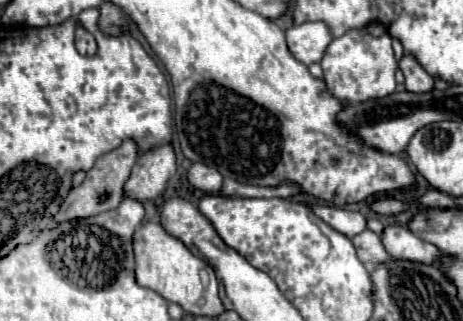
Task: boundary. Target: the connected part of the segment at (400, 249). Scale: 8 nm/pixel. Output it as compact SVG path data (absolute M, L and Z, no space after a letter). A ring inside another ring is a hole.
M402 225L384 227L382 245L394 259L402 259L402 261L436 263L440 257L440 251L434 245L416 237L410 229Z

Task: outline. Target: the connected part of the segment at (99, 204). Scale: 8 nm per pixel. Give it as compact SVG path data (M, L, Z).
M124 141L116 151L100 157L96 161L96 165L86 173L86 179L82 185L78 187L72 187L68 197L64 199L60 211L54 215L54 223L62 223L62 221L74 221L74 219L86 219L86 217L94 217L102 211L110 211L114 207L120 205L122 201L122 195L124 195L124 183L130 175L130 169L136 161L136 145L134 141Z

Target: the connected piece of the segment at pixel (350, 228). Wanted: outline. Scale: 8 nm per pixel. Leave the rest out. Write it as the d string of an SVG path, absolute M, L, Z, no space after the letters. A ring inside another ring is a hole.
M310 205L310 209L318 219L332 225L332 229L340 231L346 237L354 237L366 229L366 217L358 211L342 209L336 205Z

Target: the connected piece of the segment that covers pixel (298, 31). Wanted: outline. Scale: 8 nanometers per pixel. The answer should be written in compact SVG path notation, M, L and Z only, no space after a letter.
M314 21L314 23L302 23L294 25L286 31L286 41L292 51L292 55L304 63L318 63L326 51L326 47L332 41L332 33L326 23Z

